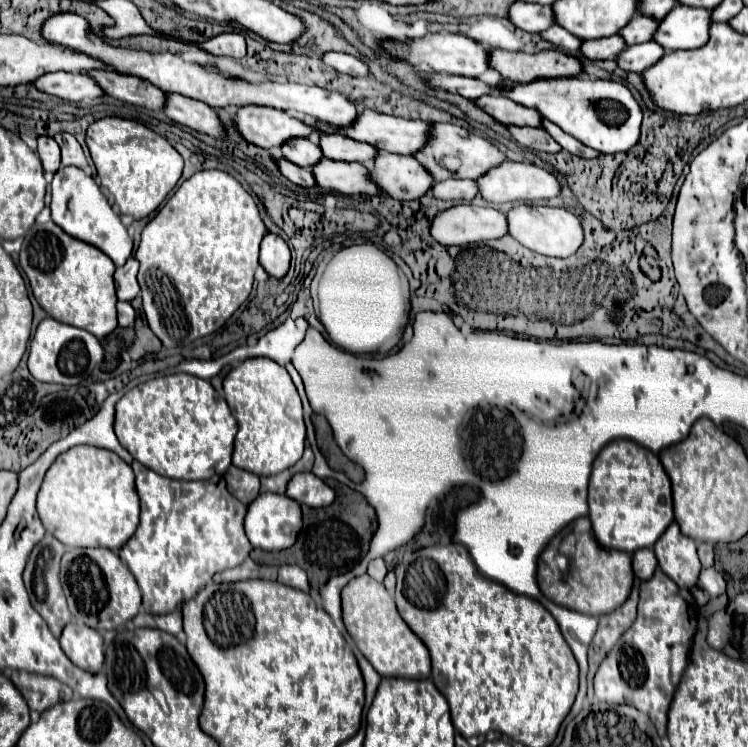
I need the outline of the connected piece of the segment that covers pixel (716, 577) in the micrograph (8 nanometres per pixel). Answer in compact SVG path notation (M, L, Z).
M702 568L700 572L700 586L710 594L710 598L718 598L726 592L726 580L714 568Z

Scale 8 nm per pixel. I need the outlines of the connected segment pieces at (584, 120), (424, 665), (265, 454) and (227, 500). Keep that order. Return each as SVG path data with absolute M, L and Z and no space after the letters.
M582 76L564 78L538 78L526 84L500 86L500 94L522 106L538 110L544 118L558 124L566 134L580 140L584 146L600 154L626 152L638 142L642 110L632 92L614 80L590 80Z
M368 574L352 578L342 590L342 618L346 632L380 676L402 676L414 680L430 676L430 656L426 646L400 618L394 598L382 582L376 582Z
M248 358L240 366L230 370L228 376L224 378L224 396L234 418L238 420L238 434L234 440L234 454L232 454L232 464L236 468L248 470L256 476L274 476L302 458L304 440L306 440L302 404L296 386L292 384L292 378L288 376L284 366L272 362L270 358Z
M138 460L132 462L132 470L136 476L136 488L140 496L140 524L134 536L120 548L120 558L134 574L140 590L142 604L150 614L168 614L176 610L182 598L192 598L206 582L212 580L216 572L226 568L234 568L244 562L252 544L244 534L244 514L246 506L236 500L228 490L222 476L212 476L208 480L172 480L152 472L142 466Z

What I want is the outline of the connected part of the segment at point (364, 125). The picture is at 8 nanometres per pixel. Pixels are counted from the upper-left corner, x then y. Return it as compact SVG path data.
M360 110L358 116L354 118L352 124L348 126L342 126L342 128L336 128L328 122L320 122L320 120L312 120L312 118L304 118L304 122L316 130L320 130L322 134L326 132L340 132L352 140L358 140L358 142L366 142L366 144L372 144L374 148L378 148L378 152L396 152L396 154L414 154L416 150L420 150L422 142L426 140L428 136L428 124L426 122L420 122L420 120L404 120L404 118L396 118L396 116L388 116L388 114L380 114L380 112L374 112L374 110Z

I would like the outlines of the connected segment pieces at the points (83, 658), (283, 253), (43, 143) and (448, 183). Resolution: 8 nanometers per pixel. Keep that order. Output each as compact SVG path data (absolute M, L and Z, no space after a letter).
M68 624L62 630L60 646L68 660L82 670L100 672L104 664L102 636L84 624Z
M268 232L264 236L264 240L260 244L260 264L274 278L282 278L288 272L290 248L278 234Z
M50 136L38 138L38 156L44 164L44 170L56 172L60 168L60 148L54 138L50 138Z
M444 180L432 186L434 198L438 200L456 200L456 202L472 202L478 196L474 180Z

